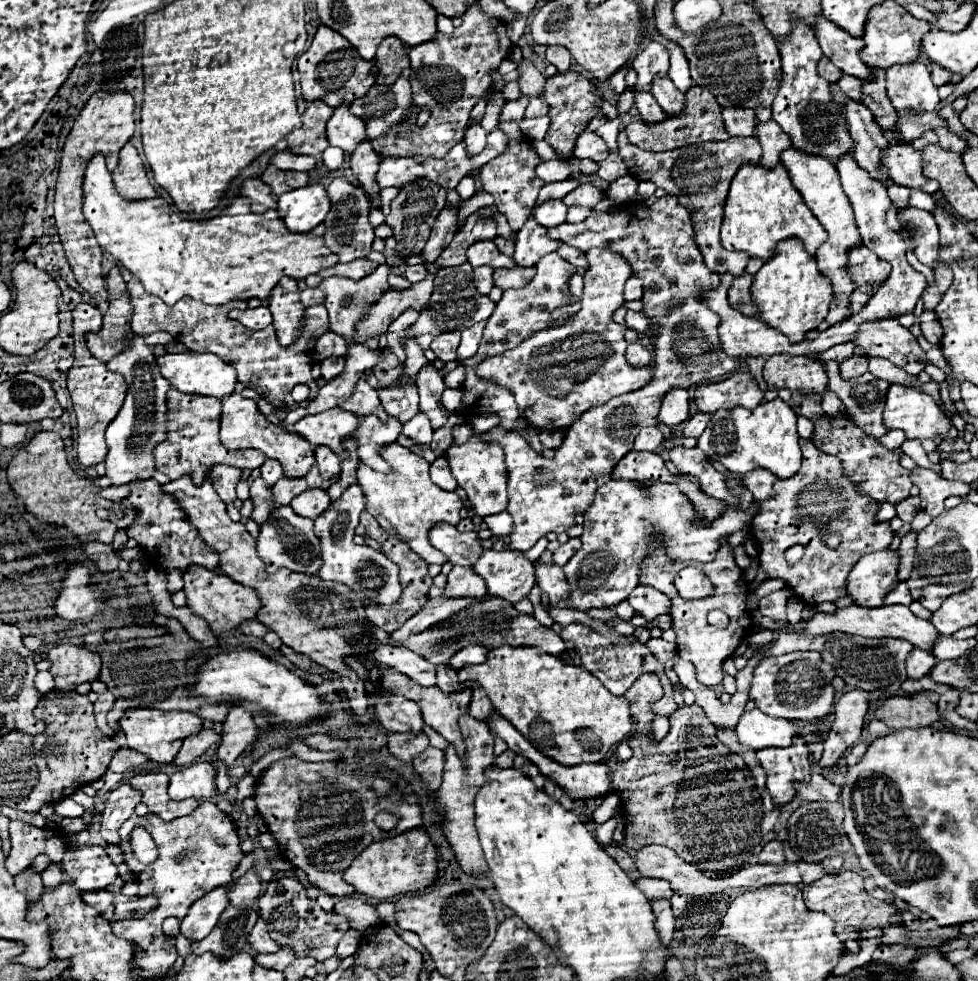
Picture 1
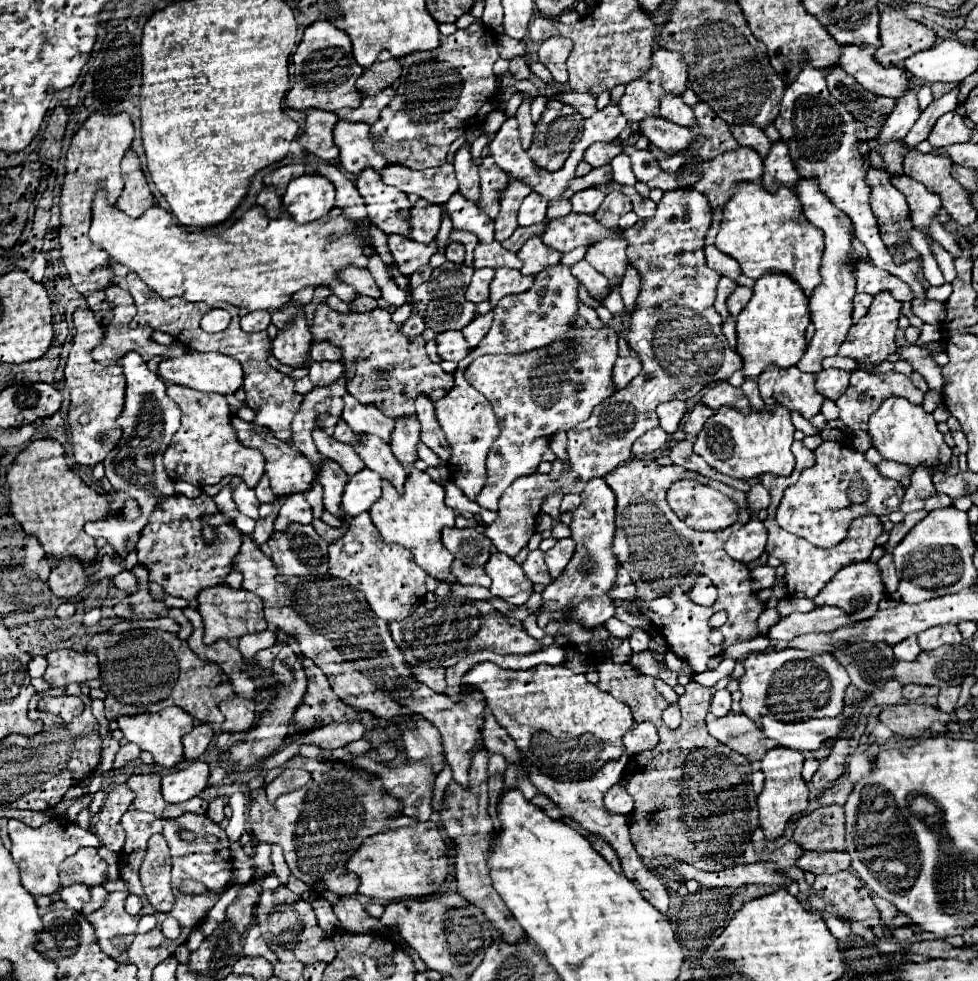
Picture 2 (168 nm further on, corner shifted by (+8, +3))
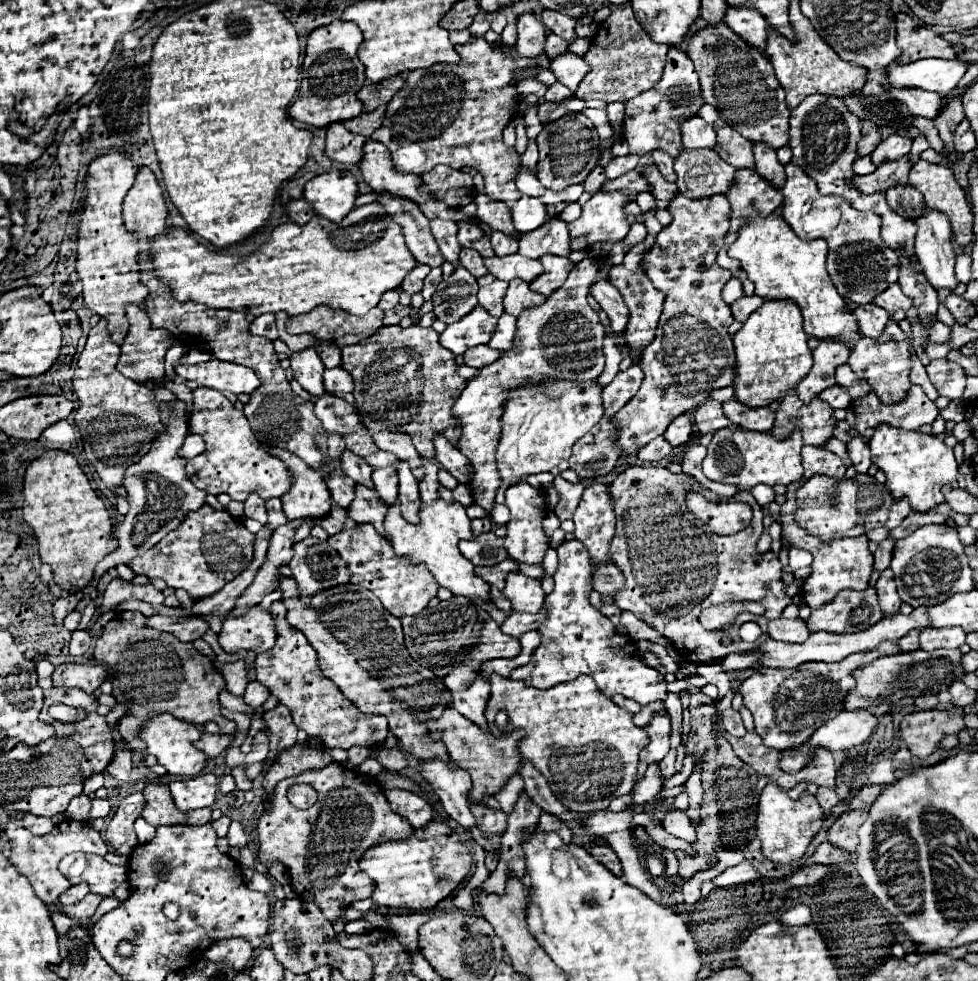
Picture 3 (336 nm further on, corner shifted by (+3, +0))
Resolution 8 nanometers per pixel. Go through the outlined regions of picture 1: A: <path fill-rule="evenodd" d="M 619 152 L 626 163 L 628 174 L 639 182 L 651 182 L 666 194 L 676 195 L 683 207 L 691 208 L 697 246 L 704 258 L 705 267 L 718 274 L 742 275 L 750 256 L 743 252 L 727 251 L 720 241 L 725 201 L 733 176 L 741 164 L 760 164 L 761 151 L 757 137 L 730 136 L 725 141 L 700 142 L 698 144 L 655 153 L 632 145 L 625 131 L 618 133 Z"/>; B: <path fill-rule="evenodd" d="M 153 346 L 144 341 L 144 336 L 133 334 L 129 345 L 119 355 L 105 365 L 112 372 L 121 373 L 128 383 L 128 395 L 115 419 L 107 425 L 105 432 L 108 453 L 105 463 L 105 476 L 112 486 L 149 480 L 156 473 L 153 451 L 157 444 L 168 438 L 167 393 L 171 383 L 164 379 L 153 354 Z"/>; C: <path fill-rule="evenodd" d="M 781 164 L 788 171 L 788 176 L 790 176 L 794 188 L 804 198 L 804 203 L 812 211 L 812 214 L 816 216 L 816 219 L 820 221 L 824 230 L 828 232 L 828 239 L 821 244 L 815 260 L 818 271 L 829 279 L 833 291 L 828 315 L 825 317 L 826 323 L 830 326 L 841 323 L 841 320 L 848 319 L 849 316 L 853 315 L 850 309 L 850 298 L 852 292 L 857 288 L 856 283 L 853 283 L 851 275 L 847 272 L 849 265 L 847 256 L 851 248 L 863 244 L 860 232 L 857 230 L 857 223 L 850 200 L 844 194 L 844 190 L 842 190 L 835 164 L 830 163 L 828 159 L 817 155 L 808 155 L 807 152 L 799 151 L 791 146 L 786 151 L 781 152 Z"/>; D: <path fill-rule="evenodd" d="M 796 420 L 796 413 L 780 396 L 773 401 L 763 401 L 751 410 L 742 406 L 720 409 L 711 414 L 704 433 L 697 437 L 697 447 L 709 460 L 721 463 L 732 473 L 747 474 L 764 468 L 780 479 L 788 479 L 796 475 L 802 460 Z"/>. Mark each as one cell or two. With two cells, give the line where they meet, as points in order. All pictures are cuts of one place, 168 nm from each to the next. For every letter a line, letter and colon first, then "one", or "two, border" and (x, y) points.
A: one
B: one
C: one
D: one

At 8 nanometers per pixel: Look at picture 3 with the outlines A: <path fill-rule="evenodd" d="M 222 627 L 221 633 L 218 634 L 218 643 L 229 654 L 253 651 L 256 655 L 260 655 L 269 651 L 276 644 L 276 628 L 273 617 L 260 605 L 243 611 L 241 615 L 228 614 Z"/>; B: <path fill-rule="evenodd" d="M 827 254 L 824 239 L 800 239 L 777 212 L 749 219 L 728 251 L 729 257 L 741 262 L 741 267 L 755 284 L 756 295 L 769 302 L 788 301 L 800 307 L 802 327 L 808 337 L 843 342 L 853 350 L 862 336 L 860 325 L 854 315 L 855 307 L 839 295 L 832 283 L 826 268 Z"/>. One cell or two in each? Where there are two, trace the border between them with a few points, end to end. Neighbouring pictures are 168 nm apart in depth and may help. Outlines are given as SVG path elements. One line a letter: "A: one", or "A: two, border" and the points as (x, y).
A: one
B: one

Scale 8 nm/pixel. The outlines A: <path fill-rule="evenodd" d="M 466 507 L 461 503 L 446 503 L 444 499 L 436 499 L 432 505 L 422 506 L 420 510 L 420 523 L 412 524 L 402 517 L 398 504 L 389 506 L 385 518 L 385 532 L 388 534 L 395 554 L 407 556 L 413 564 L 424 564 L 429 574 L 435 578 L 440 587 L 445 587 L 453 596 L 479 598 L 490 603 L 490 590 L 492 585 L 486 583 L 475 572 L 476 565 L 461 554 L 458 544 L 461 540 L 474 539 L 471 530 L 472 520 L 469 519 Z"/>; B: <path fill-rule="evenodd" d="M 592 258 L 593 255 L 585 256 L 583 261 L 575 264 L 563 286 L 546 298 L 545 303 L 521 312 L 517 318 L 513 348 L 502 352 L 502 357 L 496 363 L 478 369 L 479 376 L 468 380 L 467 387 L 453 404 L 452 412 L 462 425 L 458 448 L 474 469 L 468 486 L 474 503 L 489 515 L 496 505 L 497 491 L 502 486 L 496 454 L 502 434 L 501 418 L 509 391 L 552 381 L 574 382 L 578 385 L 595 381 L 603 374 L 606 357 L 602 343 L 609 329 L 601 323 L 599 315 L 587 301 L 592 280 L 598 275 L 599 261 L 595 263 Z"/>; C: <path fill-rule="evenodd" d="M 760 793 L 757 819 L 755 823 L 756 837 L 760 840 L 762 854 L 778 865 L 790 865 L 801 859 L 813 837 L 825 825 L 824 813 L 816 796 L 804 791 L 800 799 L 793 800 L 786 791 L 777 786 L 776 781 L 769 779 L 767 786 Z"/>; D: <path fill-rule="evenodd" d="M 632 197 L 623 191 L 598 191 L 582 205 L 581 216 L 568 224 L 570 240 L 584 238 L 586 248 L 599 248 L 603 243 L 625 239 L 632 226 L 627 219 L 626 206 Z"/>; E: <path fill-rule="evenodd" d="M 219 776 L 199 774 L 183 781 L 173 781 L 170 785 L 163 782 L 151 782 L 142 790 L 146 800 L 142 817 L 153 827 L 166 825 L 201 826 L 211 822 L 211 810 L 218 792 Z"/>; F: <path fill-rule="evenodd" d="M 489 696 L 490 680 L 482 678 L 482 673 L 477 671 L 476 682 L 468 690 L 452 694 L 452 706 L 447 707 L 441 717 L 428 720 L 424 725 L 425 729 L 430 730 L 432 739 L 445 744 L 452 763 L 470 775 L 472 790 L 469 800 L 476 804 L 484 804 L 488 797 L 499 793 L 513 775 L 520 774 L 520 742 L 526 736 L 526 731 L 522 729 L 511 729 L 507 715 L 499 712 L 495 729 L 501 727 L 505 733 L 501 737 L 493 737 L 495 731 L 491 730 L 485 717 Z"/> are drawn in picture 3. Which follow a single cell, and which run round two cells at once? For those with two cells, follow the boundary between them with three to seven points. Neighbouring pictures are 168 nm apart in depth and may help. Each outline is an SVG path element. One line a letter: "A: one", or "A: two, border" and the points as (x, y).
A: one
B: one
C: one
D: one
E: two, border (170, 785), (169, 790), (174, 804), (183, 813), (202, 807), (211, 808)
F: two, border (451, 706), (486, 731), (491, 730)

